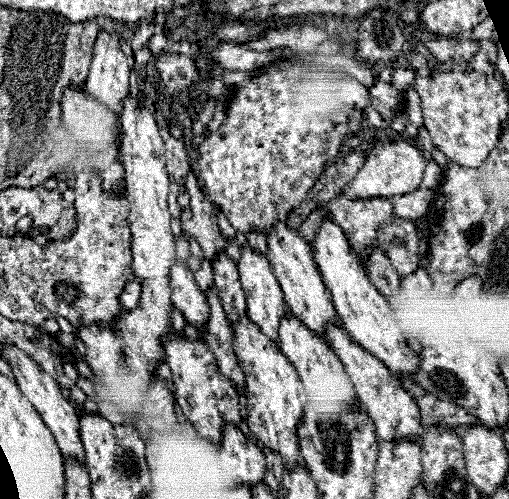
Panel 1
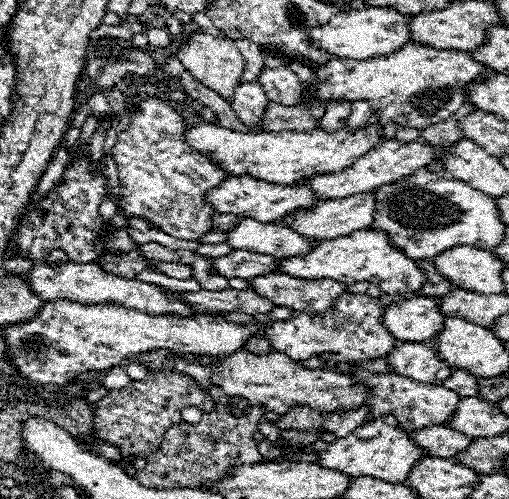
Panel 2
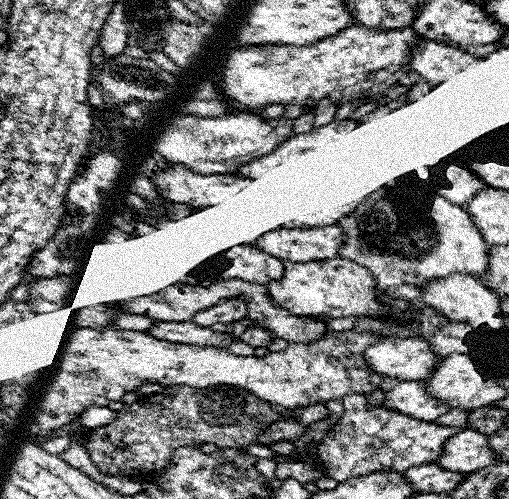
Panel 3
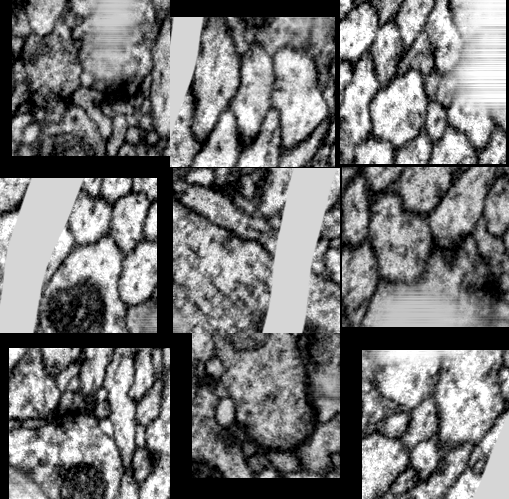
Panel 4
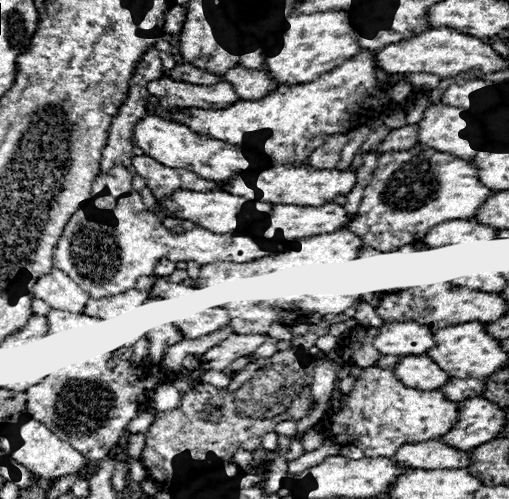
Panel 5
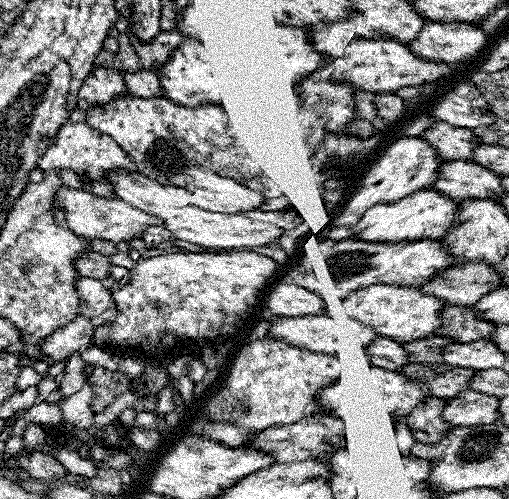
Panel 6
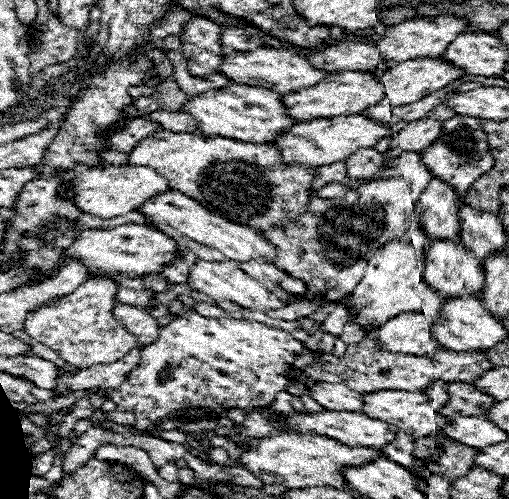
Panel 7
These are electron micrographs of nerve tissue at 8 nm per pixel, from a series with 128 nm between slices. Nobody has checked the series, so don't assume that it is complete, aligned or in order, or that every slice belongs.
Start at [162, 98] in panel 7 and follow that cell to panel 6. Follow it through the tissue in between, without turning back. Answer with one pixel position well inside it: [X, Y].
[126, 59]

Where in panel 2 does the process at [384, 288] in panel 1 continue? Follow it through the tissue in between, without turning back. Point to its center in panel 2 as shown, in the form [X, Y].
[279, 118]

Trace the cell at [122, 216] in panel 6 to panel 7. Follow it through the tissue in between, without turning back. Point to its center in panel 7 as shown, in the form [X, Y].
[132, 249]

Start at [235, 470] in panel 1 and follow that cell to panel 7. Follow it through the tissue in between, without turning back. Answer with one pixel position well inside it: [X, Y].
[332, 396]

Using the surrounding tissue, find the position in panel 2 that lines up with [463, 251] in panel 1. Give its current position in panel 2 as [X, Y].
[316, 35]

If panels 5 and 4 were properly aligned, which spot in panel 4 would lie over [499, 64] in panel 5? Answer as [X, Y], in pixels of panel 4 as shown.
[475, 184]

